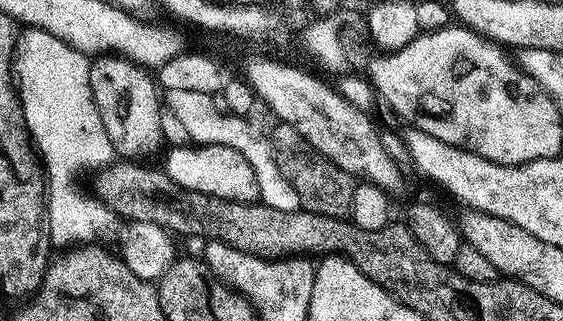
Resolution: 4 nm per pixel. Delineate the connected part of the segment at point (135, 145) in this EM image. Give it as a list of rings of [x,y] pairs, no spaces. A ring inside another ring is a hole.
[[[100,55],[91,62],[88,70],[88,86],[98,115],[106,127],[111,148],[121,158],[148,159],[144,157],[159,151],[160,140],[164,137],[159,121],[162,101],[158,96],[157,82],[147,68],[119,55]],[[139,117],[145,117],[145,121],[141,125],[135,125],[132,121],[138,120]]]

